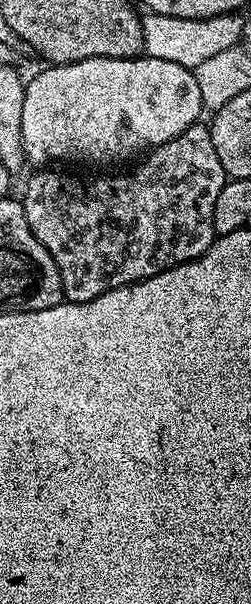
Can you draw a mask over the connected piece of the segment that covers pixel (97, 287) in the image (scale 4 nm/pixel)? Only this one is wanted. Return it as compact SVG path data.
M195 124L189 126L184 132L180 132L180 136L168 140L162 146L154 147L142 160L143 162L135 170L130 170L127 174L110 174L107 178L94 178L91 182L81 182L80 179L73 178L70 174L57 174L54 171L57 169L54 168L39 169L27 180L26 195L21 195L20 198L24 208L24 216L28 220L28 228L32 228L32 236L36 236L36 240L40 240L40 244L44 244L44 248L48 248L52 260L56 260L56 268L60 272L65 301L87 302L88 300L96 300L96 296L104 296L104 292L112 292L121 286L156 276L173 266L191 262L193 258L199 258L214 242L216 235L212 212L216 208L216 196L220 196L220 188L224 188L228 179L220 164L220 156L216 156L216 147L212 144L209 125Z

